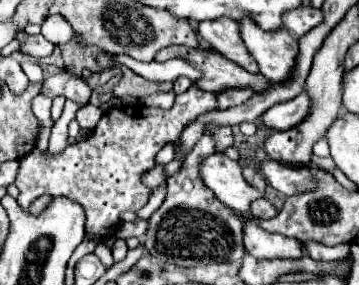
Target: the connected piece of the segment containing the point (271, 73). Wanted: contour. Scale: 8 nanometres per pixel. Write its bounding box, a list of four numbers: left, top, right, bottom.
[239,18,299,84]

